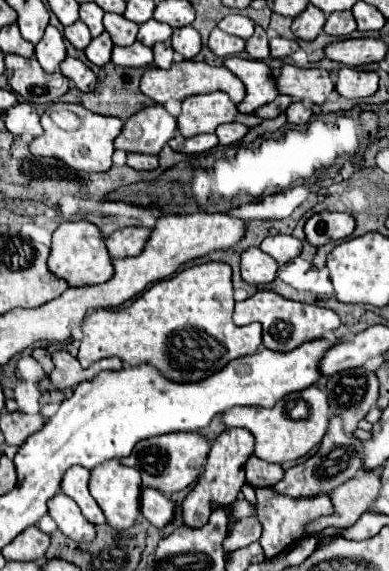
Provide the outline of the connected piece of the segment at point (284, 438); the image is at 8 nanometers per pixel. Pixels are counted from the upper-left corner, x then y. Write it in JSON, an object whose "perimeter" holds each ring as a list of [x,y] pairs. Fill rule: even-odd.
{"perimeter":[[[309,387],[297,393],[291,393],[289,397],[281,399],[273,409],[265,407],[233,407],[223,413],[223,421],[227,427],[245,427],[255,437],[255,455],[269,463],[285,463],[295,461],[303,455],[307,455],[313,447],[317,447],[323,439],[323,435],[329,429],[329,401],[327,395],[319,387]],[[303,401],[307,405],[307,417],[293,419],[291,411],[293,407]]]}

